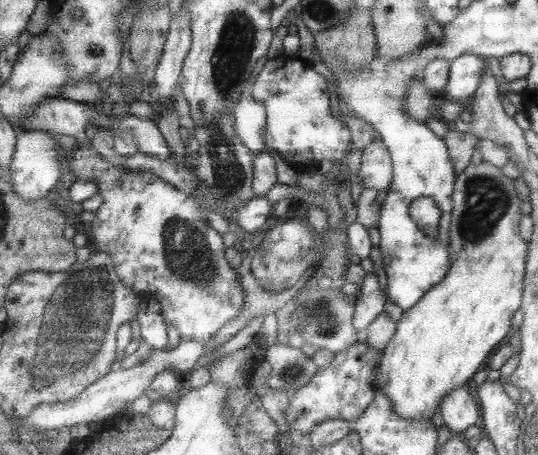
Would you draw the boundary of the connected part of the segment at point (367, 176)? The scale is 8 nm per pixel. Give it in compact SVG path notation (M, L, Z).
M373 140L362 149L358 179L362 188L387 190L392 180L391 160L381 141Z

